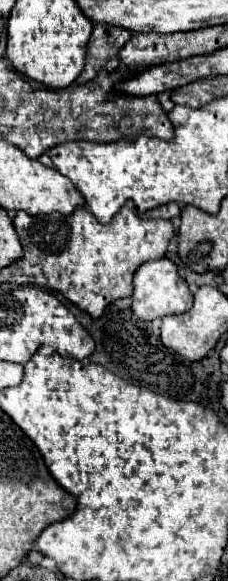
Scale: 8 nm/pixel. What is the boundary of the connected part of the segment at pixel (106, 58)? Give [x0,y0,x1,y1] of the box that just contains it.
[78,25,130,83]

